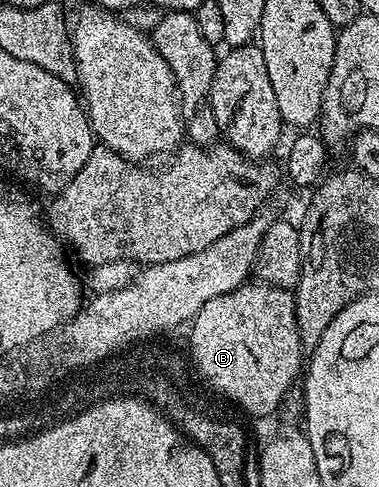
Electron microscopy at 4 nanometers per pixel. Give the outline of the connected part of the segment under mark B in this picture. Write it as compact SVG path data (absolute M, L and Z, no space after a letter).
M259 280L239 286L234 292L206 300L192 319L190 329L190 362L194 370L196 365L197 372L222 397L237 402L246 413L256 418L274 413L301 375L306 348L300 343L292 290L269 286Z

